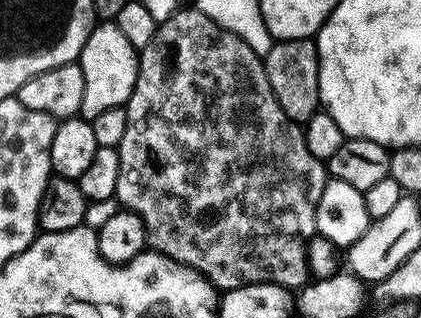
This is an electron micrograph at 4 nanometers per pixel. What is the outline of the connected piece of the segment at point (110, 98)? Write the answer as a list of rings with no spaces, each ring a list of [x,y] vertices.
[[[100,21],[93,26],[86,45],[80,50],[78,62],[82,69],[82,77],[86,77],[79,118],[90,121],[98,117],[98,113],[106,113],[106,109],[124,107],[127,104],[136,84],[140,61],[138,49],[130,45],[130,41],[126,41],[122,29],[118,29],[115,22]]]

